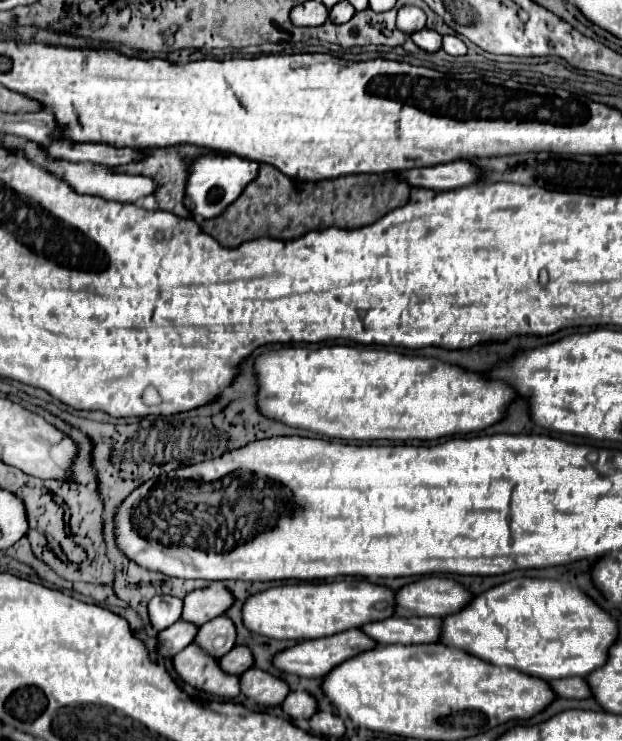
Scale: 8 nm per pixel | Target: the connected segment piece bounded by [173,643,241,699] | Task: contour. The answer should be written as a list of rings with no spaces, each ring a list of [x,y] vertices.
[[[191,643],[179,655],[173,657],[175,671],[179,677],[209,695],[219,699],[235,699],[241,693],[239,675],[229,675],[219,667],[219,659],[205,653],[197,643]]]

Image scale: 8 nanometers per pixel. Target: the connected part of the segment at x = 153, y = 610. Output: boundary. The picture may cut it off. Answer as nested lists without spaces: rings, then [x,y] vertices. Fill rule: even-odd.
[[[157,595],[149,603],[149,617],[157,631],[171,627],[175,621],[181,619],[181,613],[183,613],[183,601],[173,595]]]

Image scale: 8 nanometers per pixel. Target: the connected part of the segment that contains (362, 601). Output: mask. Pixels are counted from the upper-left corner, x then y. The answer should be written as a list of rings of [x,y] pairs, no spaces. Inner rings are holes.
[[[335,577],[323,583],[279,585],[247,599],[247,603],[243,605],[243,623],[253,633],[261,633],[265,637],[307,641],[329,637],[347,629],[359,629],[367,623],[383,621],[389,617],[389,613],[379,611],[377,603],[393,599],[393,589],[357,577]]]

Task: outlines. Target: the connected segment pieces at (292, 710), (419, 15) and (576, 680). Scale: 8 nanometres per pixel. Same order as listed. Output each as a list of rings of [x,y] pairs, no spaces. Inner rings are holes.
[[[293,691],[283,701],[283,713],[291,719],[309,719],[317,711],[317,699],[307,691]]]
[[[401,7],[397,11],[397,29],[413,35],[425,27],[425,13],[417,7]]]
[[[567,677],[567,679],[557,679],[551,681],[551,687],[559,697],[565,699],[589,699],[591,697],[591,687],[585,677]]]

